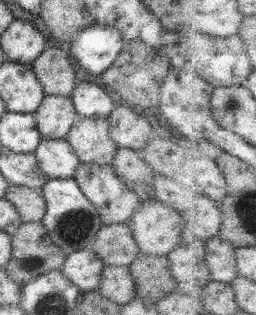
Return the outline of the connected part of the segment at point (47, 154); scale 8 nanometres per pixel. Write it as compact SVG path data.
M42 138L33 154L47 180L72 178L80 163L65 139Z

